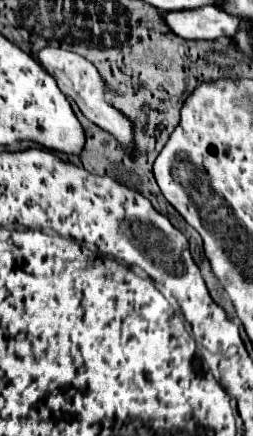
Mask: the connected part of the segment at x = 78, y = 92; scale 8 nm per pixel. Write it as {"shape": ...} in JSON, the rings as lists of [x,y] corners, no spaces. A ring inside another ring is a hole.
{"shape":[[[46,47],[46,49],[40,49],[38,55],[36,55],[38,63],[56,79],[60,91],[70,97],[78,107],[80,111],[84,113],[84,117],[88,117],[92,123],[96,123],[98,127],[102,127],[104,131],[112,133],[120,145],[126,149],[126,151],[134,151],[134,145],[132,145],[132,139],[130,139],[130,119],[126,119],[120,111],[116,111],[114,107],[110,107],[104,99],[104,89],[106,85],[102,83],[96,67],[86,61],[84,57],[72,53],[72,51],[64,51],[64,49],[54,49],[54,47]]]}

